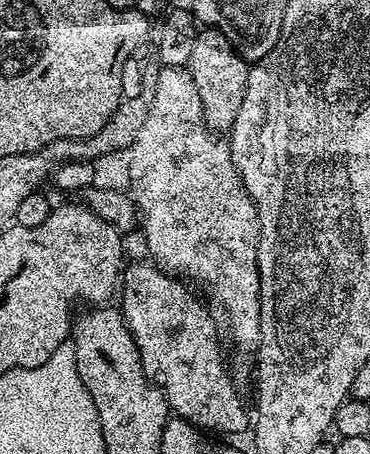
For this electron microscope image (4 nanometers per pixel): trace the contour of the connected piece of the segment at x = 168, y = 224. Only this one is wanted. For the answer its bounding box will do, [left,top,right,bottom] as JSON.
[126,66,261,379]

